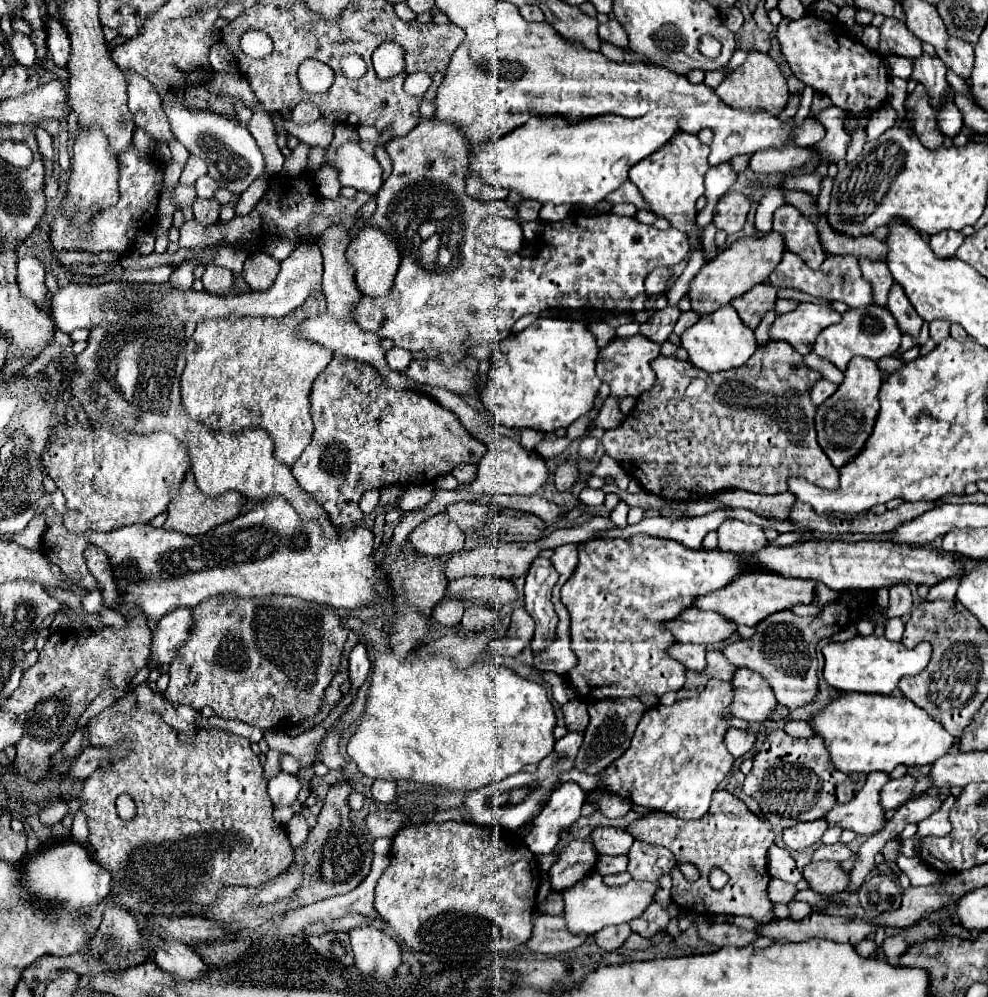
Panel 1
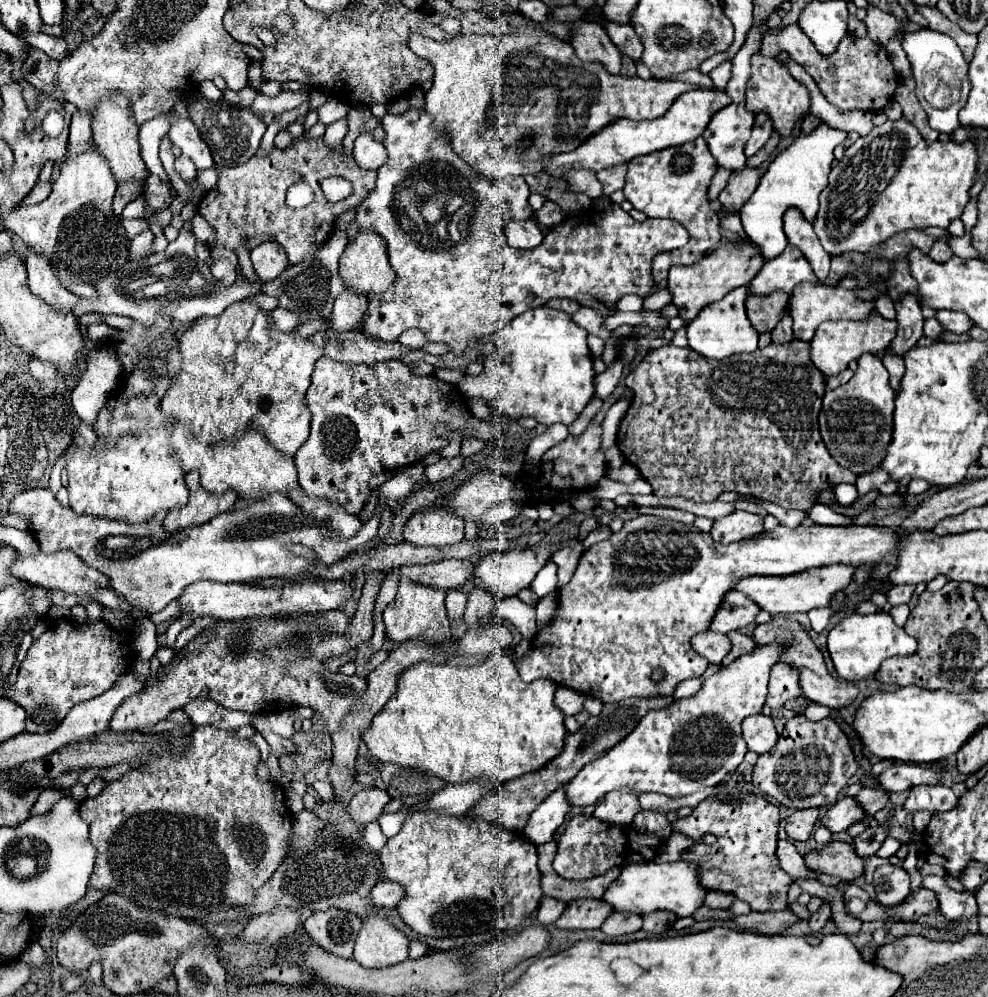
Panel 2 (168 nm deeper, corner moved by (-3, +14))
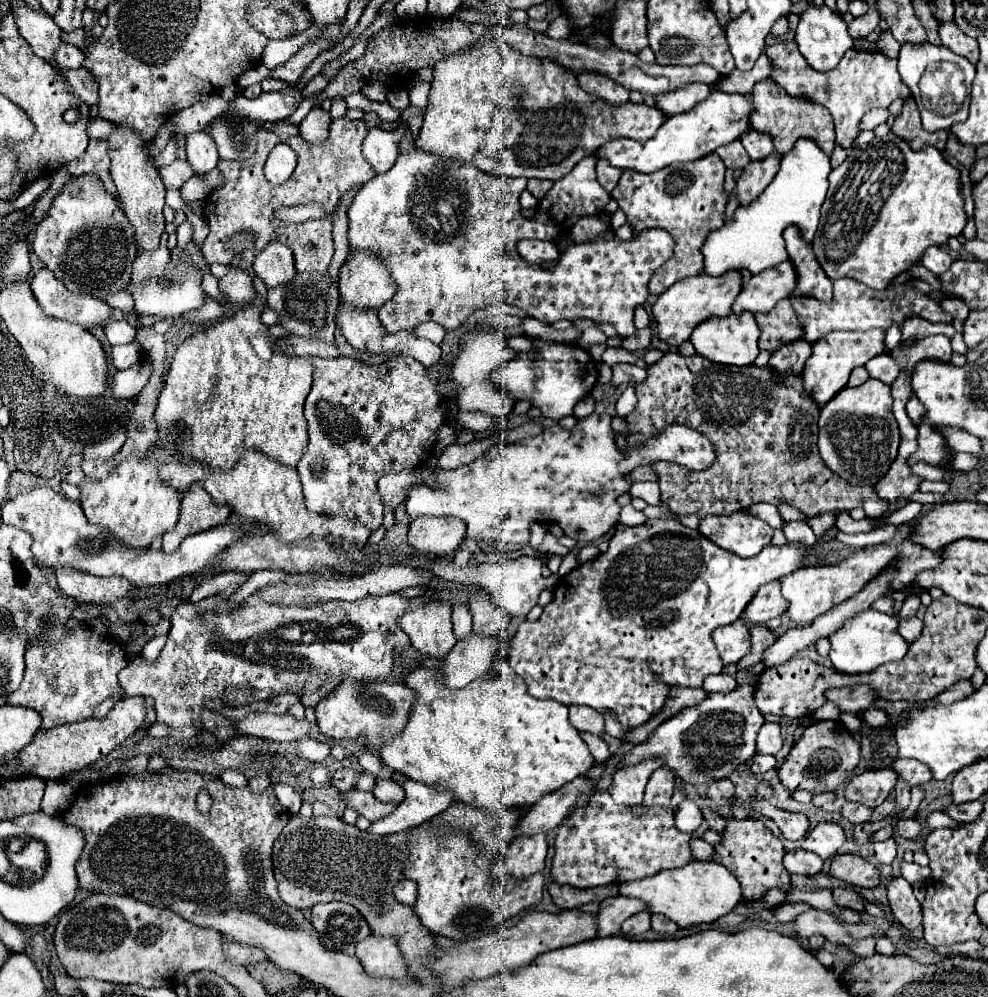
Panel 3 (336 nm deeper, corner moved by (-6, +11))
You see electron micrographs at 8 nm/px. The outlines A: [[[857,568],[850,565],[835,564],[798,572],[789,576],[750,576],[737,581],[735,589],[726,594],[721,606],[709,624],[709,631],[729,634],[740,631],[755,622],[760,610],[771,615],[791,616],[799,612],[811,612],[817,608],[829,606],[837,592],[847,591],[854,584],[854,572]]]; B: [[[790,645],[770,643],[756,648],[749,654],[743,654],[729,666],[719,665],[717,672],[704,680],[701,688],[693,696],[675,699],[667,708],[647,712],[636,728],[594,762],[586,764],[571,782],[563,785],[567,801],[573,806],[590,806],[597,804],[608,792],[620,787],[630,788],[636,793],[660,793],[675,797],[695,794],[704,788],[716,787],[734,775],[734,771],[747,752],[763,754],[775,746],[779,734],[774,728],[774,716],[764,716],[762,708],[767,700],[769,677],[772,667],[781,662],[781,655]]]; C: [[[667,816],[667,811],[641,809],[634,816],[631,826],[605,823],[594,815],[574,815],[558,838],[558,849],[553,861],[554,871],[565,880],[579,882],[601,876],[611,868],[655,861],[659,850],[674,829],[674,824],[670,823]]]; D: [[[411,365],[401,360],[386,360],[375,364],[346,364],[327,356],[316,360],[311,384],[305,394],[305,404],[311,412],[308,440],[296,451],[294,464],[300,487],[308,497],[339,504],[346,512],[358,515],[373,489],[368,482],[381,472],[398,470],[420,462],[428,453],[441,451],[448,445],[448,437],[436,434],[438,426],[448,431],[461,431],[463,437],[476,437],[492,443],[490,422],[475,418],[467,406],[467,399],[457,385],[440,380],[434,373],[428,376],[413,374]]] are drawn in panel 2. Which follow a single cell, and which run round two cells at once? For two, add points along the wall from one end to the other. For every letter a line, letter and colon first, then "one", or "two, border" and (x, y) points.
A: two, border (734, 589), (741, 591), (761, 608)
B: two, border (761, 713), (749, 715), (741, 723), (742, 736), (748, 751)
C: two, border (632, 826), (642, 831), (655, 832), (664, 841)
D: one

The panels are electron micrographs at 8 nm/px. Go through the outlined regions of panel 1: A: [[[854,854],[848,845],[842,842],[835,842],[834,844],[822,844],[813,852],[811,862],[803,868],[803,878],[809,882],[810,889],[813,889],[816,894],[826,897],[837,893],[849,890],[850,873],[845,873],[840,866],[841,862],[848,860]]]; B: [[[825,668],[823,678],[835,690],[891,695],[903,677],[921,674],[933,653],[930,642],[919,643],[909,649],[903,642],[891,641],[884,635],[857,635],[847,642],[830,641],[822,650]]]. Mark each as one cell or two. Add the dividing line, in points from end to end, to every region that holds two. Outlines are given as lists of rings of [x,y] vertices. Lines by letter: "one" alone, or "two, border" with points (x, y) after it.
A: two, border (811, 862), (833, 860), (839, 863)
B: one

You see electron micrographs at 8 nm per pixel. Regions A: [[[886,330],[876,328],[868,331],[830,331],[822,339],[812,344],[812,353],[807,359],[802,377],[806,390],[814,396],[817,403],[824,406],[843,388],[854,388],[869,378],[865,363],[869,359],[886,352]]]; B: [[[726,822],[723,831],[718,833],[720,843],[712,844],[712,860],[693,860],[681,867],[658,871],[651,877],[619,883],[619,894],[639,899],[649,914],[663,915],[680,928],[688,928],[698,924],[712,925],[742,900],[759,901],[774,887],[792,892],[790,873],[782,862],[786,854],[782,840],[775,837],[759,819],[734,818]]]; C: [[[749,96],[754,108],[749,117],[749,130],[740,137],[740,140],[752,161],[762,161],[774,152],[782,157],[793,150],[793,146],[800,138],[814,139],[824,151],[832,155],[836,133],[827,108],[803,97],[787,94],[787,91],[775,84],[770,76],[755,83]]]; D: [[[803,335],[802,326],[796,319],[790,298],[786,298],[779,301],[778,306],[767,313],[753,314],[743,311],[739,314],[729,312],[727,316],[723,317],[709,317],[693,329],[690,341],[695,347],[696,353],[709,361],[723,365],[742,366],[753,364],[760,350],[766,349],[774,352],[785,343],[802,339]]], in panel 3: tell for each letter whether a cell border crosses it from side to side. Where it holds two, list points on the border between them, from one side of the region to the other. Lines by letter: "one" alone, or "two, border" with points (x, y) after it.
A: two, border (863, 366), (857, 366), (849, 374), (847, 386)
B: two, border (711, 861), (722, 864), (734, 874), (739, 884), (740, 897), (742, 899)
C: two, border (749, 126), (766, 132), (772, 138), (775, 151)
D: two, border (754, 314), (754, 319), (759, 329), (757, 345), (760, 349)

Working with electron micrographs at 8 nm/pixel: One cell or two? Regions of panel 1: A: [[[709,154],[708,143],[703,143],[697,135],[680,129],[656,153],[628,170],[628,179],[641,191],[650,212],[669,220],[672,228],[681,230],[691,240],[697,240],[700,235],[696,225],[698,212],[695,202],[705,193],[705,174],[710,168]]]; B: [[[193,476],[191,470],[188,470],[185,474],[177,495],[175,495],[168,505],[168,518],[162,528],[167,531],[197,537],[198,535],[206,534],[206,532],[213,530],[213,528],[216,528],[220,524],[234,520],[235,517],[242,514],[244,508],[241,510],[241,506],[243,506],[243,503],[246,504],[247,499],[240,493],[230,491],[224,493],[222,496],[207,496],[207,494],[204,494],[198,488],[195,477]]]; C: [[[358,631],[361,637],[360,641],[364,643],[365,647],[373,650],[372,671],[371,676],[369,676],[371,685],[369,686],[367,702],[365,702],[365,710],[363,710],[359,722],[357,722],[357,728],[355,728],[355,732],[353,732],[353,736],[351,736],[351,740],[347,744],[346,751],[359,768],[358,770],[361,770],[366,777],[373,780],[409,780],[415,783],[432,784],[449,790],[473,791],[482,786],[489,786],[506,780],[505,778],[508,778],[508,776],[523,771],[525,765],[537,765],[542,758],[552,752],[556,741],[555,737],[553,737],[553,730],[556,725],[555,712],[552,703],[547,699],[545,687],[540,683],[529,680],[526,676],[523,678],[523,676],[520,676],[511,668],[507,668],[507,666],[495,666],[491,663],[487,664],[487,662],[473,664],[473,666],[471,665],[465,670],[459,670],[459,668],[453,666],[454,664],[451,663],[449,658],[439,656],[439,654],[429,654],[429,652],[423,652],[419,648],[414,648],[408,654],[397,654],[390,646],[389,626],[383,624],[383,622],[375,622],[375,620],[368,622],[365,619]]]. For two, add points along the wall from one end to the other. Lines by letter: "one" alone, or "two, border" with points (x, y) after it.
A: one
B: one
C: one

